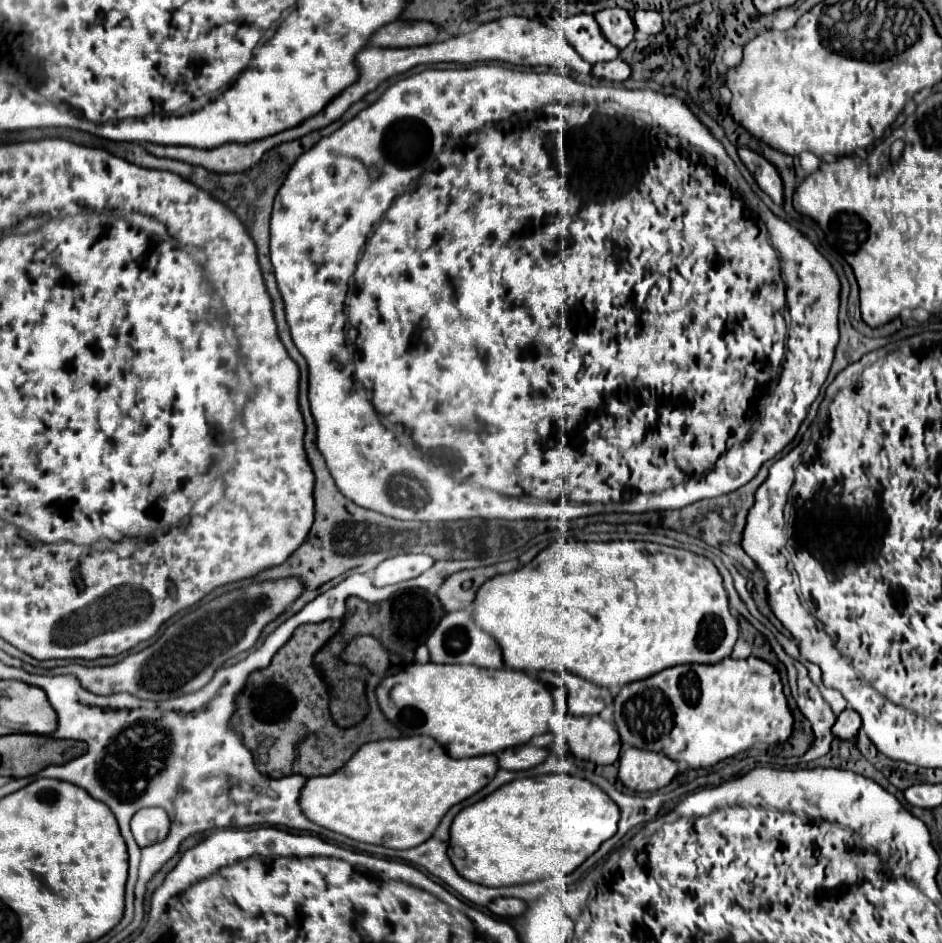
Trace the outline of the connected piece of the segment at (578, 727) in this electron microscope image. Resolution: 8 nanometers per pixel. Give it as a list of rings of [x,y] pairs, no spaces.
[[[552,716],[550,732],[556,738],[564,738],[570,752],[580,760],[594,764],[614,764],[618,760],[620,736],[600,716]]]

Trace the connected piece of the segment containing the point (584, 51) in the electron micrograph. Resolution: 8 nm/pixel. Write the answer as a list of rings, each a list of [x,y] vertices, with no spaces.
[[[590,14],[568,18],[568,22],[564,24],[564,34],[572,48],[576,48],[576,52],[580,52],[580,56],[584,56],[584,60],[588,60],[590,64],[608,62],[618,56],[618,48],[602,36],[594,16]]]

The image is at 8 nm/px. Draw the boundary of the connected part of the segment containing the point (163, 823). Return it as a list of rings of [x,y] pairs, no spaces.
[[[142,808],[132,818],[132,834],[140,848],[164,840],[170,832],[170,818],[162,808]]]

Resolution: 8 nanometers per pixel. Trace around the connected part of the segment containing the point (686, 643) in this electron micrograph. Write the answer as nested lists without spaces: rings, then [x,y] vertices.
[[[555,540],[547,548],[544,548],[530,564],[510,572],[494,576],[492,580],[484,582],[480,586],[480,592],[476,592],[476,600],[472,604],[476,624],[484,628],[484,632],[496,636],[496,642],[500,644],[504,652],[504,664],[514,670],[552,672],[570,672],[584,680],[590,680],[592,684],[600,686],[624,686],[636,680],[644,680],[664,668],[676,666],[676,664],[716,664],[722,658],[730,656],[736,640],[738,640],[738,622],[730,614],[728,606],[728,594],[722,586],[722,576],[718,574],[716,566],[698,554],[692,554],[682,548],[670,548],[662,544],[652,542],[582,542],[578,540]]]

